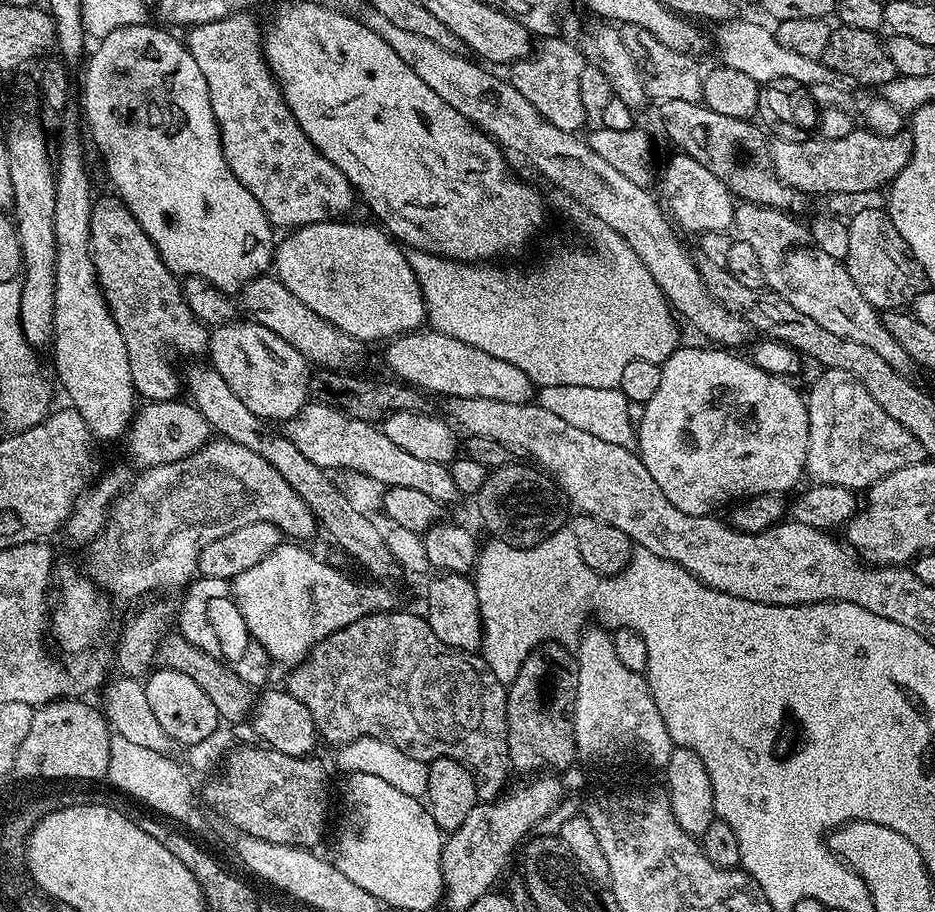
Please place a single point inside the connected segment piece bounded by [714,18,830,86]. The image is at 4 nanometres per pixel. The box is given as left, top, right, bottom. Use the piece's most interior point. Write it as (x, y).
(753, 48)

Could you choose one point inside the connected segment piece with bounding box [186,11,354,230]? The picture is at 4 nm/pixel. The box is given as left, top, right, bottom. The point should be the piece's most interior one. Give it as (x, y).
(295, 184)

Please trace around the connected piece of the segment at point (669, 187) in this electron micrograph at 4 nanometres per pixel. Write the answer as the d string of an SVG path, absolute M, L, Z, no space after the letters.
M683 154L676 157L664 168L664 198L666 212L679 227L699 234L702 232L728 232L736 219L737 201L732 191L718 178L718 174L710 174L702 162Z

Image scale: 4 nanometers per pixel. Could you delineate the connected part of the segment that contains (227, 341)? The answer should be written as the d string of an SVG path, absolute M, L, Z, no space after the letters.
M251 318L218 324L208 337L207 359L226 378L226 386L242 398L246 410L269 422L294 418L309 403L310 363L290 342Z

